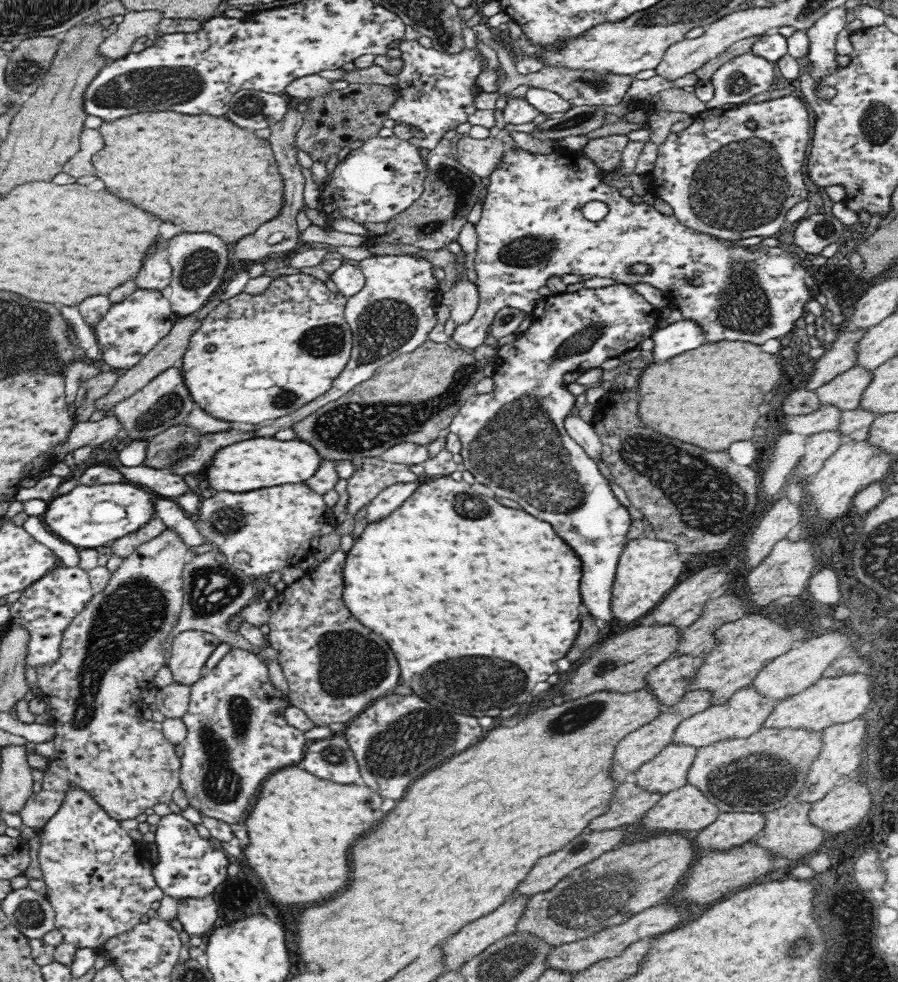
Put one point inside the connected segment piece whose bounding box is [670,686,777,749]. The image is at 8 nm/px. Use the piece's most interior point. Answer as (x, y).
(743, 713)

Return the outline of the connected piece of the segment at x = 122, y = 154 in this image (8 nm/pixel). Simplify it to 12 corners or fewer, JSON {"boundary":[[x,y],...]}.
{"boundary":[[226,116],[105,122],[94,175],[226,244],[284,204],[270,143]]}

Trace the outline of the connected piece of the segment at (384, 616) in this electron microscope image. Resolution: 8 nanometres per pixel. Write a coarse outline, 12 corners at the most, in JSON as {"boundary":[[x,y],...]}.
{"boundary":[[465,481],[346,552],[345,608],[414,694],[532,700],[580,632],[578,556]]}

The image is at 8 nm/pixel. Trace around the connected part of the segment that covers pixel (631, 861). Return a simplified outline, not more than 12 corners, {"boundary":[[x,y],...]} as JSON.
{"boundary":[[678,833],[606,852],[530,897],[515,932],[556,947],[667,902]]}

